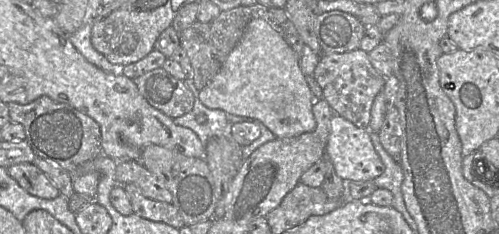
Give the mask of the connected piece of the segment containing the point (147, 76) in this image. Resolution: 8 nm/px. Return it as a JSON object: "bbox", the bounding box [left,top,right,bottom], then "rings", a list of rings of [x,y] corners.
{"bbox":[132,68,194,119],"rings":[[[163,68],[154,69],[132,80],[152,107],[173,119],[193,109],[194,95],[184,80],[175,78]]]}

